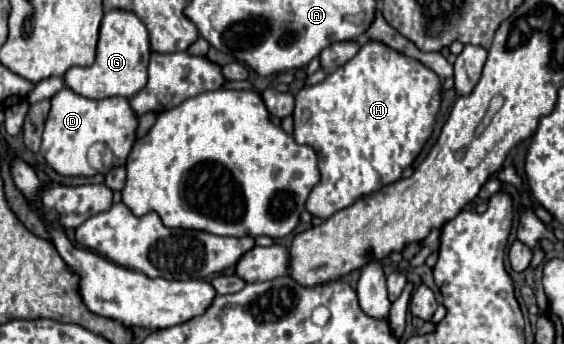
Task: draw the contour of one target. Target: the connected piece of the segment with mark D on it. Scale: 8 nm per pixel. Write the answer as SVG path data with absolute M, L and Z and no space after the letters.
M64 88L52 98L52 108L42 134L40 152L44 160L62 176L94 176L96 170L88 166L88 160L86 160L88 148L96 142L106 144L114 154L110 168L122 166L132 150L132 144L136 138L136 124L138 124L136 114L130 108L126 98L90 100L74 94L70 88Z

